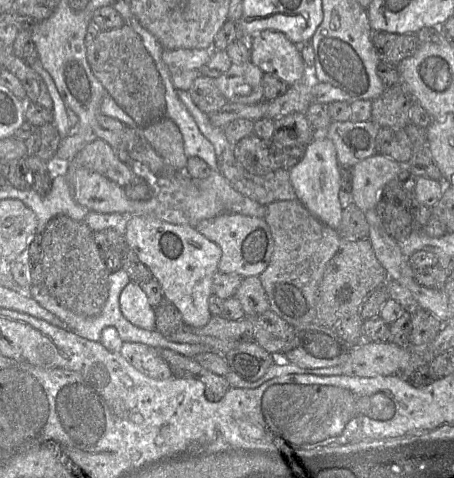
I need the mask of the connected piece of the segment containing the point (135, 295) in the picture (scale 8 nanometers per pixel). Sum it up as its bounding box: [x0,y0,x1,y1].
[119,281,155,330]

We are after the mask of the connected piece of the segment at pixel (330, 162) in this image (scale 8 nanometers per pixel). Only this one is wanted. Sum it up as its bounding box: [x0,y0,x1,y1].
[289,134,342,230]

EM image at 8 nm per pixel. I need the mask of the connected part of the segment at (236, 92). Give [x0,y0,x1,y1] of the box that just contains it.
[215,60,264,104]

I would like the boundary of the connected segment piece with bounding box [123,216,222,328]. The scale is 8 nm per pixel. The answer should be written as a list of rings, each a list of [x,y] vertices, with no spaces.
[[[128,216],[123,237],[160,284],[163,298],[178,309],[184,325],[205,326],[211,318],[208,299],[212,295],[213,276],[218,272],[222,254],[220,247],[194,227],[171,224],[148,216]]]

